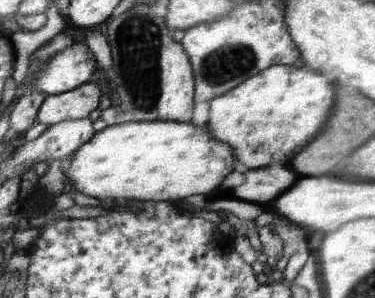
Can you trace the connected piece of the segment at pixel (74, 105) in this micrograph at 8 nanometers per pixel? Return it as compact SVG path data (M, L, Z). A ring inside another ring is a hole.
M94 82L86 83L75 91L69 91L62 95L47 96L43 106L39 110L38 122L46 125L63 123L64 120L78 120L92 117L92 110L98 111L100 100L100 88Z

